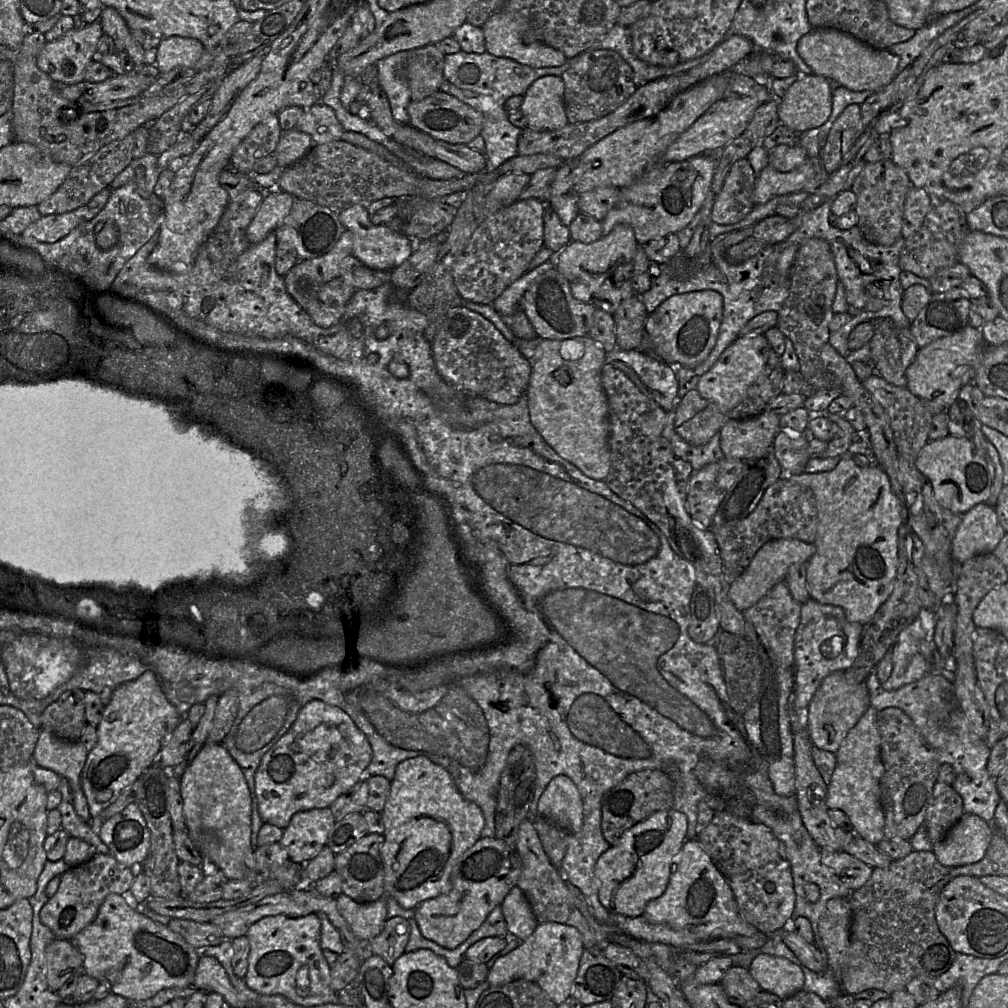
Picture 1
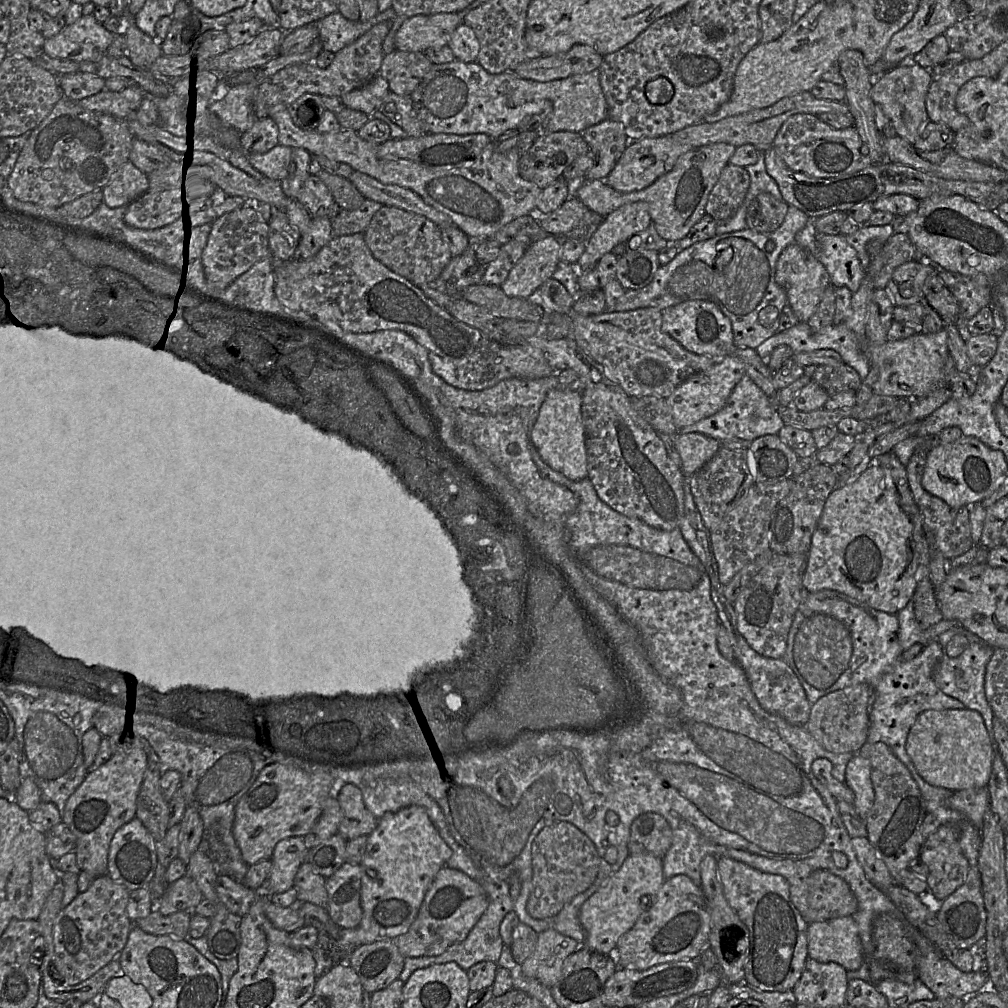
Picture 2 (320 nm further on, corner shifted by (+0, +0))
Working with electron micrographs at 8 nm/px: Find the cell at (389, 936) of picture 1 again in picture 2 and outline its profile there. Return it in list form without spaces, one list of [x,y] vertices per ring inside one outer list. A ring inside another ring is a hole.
[[[394,939],[358,945],[349,956],[349,965],[359,976],[363,990],[370,994],[398,979],[404,963]]]

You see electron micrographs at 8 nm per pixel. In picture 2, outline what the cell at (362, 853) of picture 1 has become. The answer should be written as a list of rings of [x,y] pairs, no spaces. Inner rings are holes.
[[[345,861],[326,879],[328,913],[340,928],[357,928],[362,918],[361,864]]]

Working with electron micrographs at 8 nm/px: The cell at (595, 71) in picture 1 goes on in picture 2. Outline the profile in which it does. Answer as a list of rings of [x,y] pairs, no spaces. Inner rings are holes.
[[[607,118],[588,127],[581,134],[593,158],[593,164],[586,174],[587,181],[605,181],[631,142],[623,125]]]

